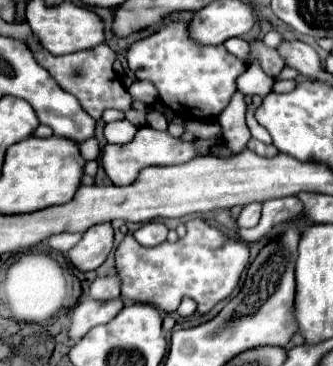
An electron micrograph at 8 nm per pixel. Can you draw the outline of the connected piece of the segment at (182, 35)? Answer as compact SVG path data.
M165 23L155 35L133 43L127 51L127 61L137 79L151 81L159 91L159 101L181 117L211 119L227 107L235 93L237 77L247 69L241 59L231 55L223 45L197 47L189 41L187 23Z

